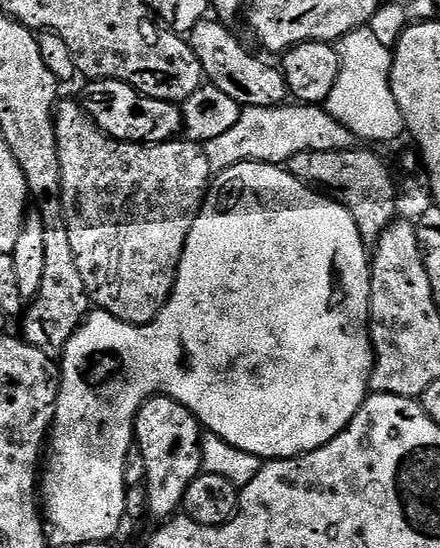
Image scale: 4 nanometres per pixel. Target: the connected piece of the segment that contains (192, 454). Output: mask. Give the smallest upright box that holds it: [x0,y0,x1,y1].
[135,395,203,521]

